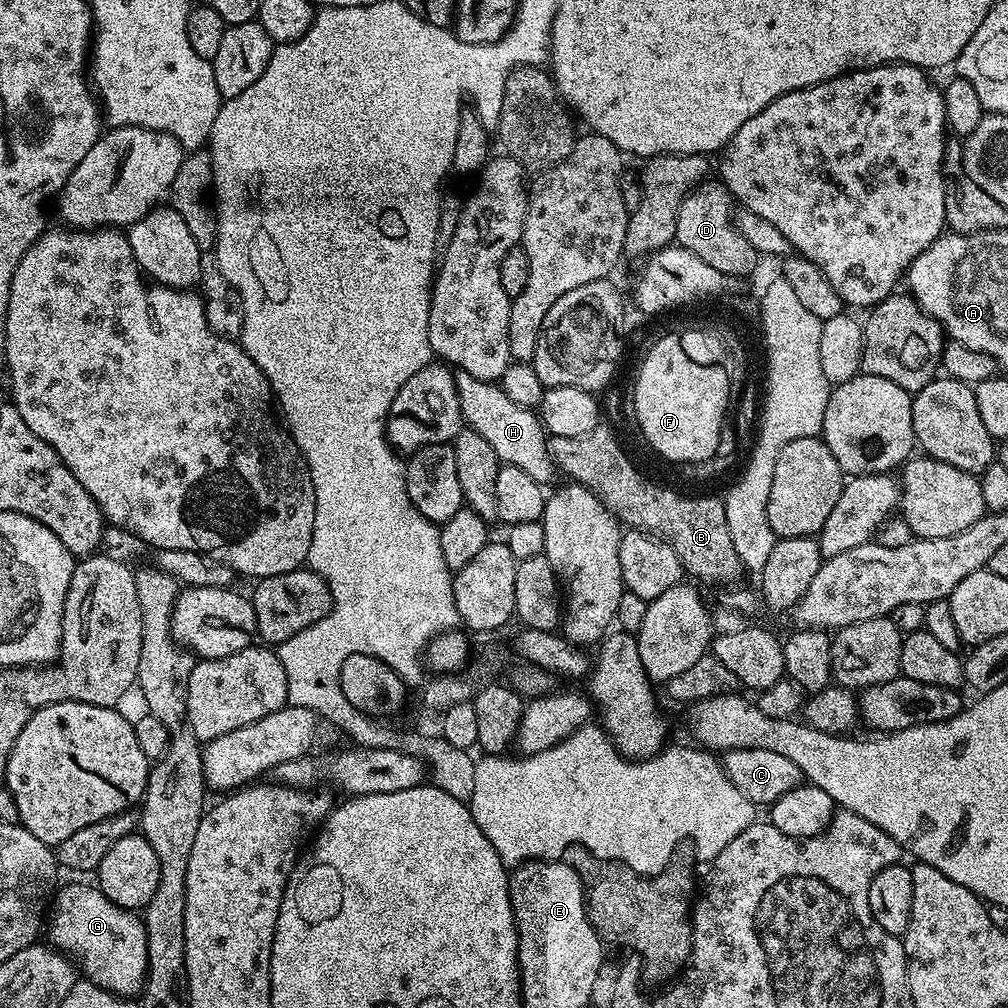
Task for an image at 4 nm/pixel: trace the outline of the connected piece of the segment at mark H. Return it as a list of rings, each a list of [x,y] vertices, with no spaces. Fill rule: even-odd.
[[[457,371],[455,373],[458,404],[462,406],[462,414],[467,427],[472,428],[486,442],[490,442],[490,450],[494,450],[501,464],[518,466],[518,470],[526,470],[534,482],[548,486],[558,469],[547,448],[548,436],[537,413],[526,406],[518,406],[500,389],[499,383],[491,380],[479,380],[474,374]]]

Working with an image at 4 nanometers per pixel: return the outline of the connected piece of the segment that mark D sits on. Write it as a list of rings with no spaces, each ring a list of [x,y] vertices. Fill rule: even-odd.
[[[708,178],[697,184],[682,202],[682,210],[678,210],[675,243],[690,250],[690,254],[698,254],[706,266],[714,266],[714,270],[733,278],[750,275],[758,261],[754,246],[750,246],[750,242],[746,242],[736,228],[732,193],[716,178]]]

